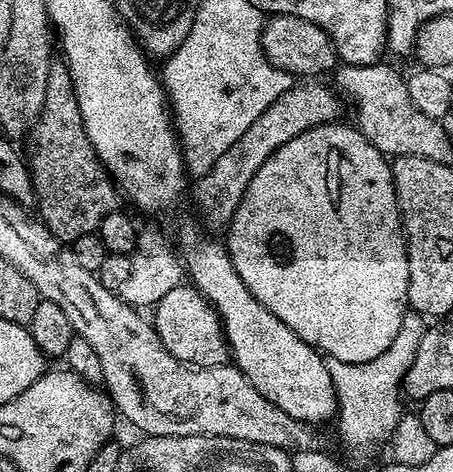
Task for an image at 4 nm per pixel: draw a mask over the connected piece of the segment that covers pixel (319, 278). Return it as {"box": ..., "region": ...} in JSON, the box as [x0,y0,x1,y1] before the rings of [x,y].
{"box":[226,121,409,363],"region":[[[344,121],[319,123],[317,127],[312,127],[308,132],[312,134],[312,143],[298,145],[298,143],[304,143],[301,135],[286,141],[286,145],[277,149],[264,162],[262,169],[258,169],[258,173],[254,173],[254,181],[250,181],[231,223],[226,228],[228,256],[238,277],[242,277],[242,285],[246,285],[246,289],[250,289],[254,298],[262,305],[266,305],[266,309],[270,309],[270,313],[274,313],[274,317],[278,317],[278,321],[282,321],[282,325],[286,325],[298,337],[302,337],[302,341],[306,341],[325,356],[332,356],[345,363],[372,361],[380,356],[390,345],[390,341],[397,336],[405,312],[409,310],[408,244],[404,237],[400,204],[396,202],[392,164],[381,151],[374,149],[374,145],[370,145],[370,141],[366,141],[366,137],[358,128],[349,124],[347,127]]]}

